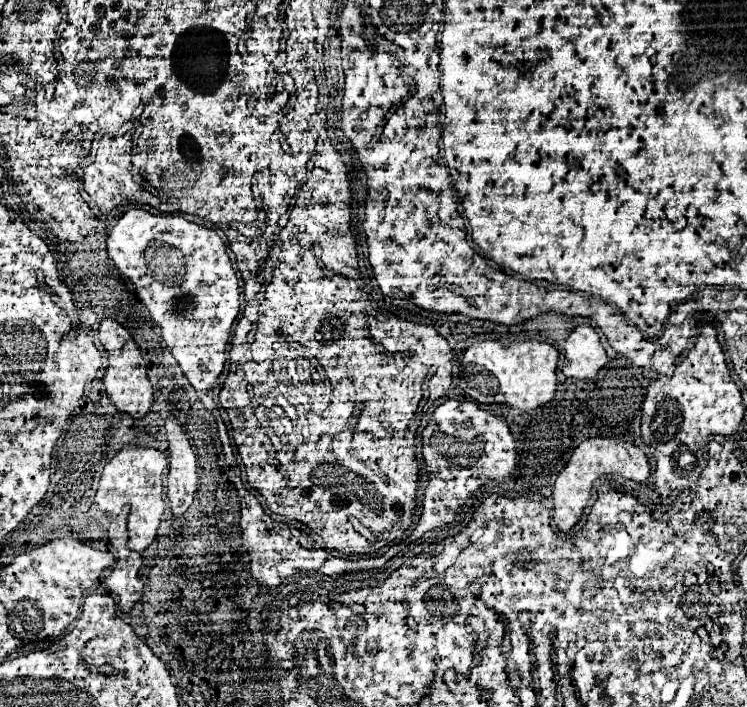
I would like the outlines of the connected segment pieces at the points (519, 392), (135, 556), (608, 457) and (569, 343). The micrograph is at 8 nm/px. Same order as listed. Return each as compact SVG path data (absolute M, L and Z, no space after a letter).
M500 340L476 342L464 352L460 366L460 388L480 404L502 404L530 412L554 400L556 394L558 350L546 342L510 342L508 346Z
M130 552L128 558L114 562L112 574L106 578L106 586L118 596L118 606L122 608L122 612L130 612L142 598L144 582L140 576L140 566L142 556L138 552Z
M588 438L588 440L584 440L572 452L572 458L566 464L564 472L558 474L556 484L554 484L554 492L552 492L554 522L564 534L568 534L578 524L578 520L580 520L586 504L588 504L592 484L604 474L618 474L618 476L624 476L628 480L646 484L650 478L648 458L640 448L636 448L632 444L624 444L624 442L614 440L614 438Z
M578 326L570 332L564 344L566 364L562 372L576 380L594 380L598 372L608 364L608 356L600 342L600 336L592 326Z

